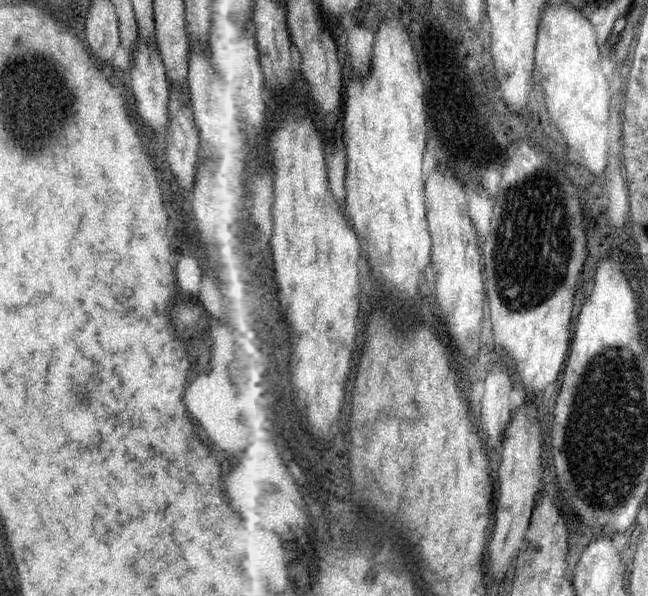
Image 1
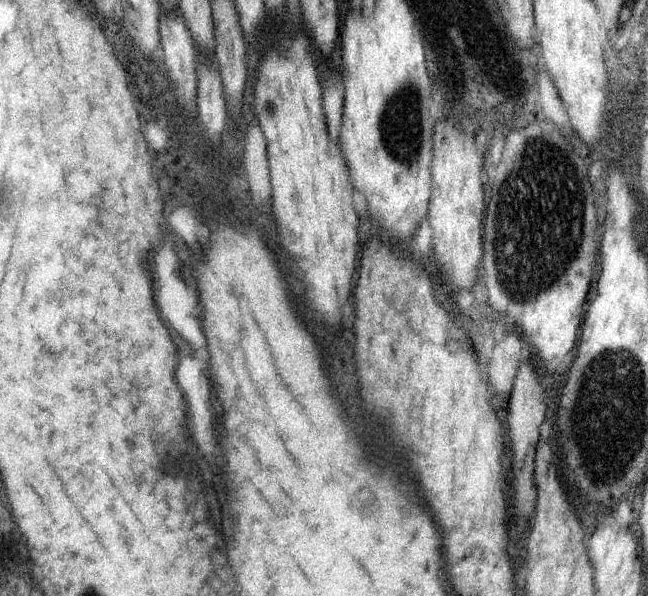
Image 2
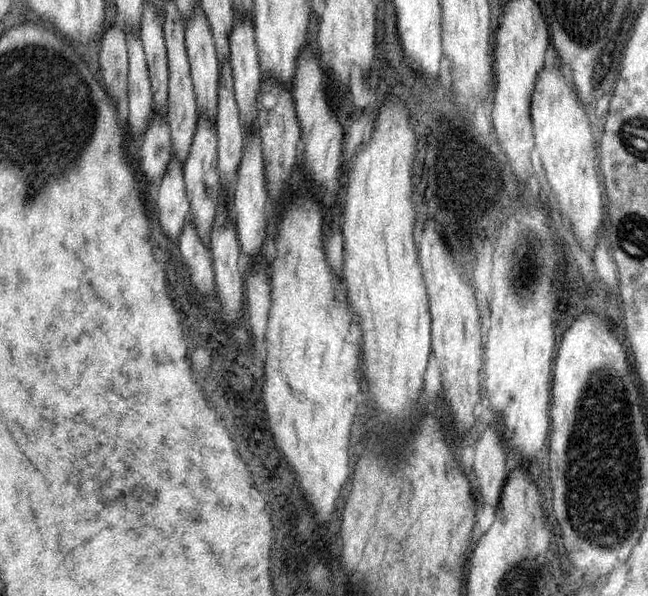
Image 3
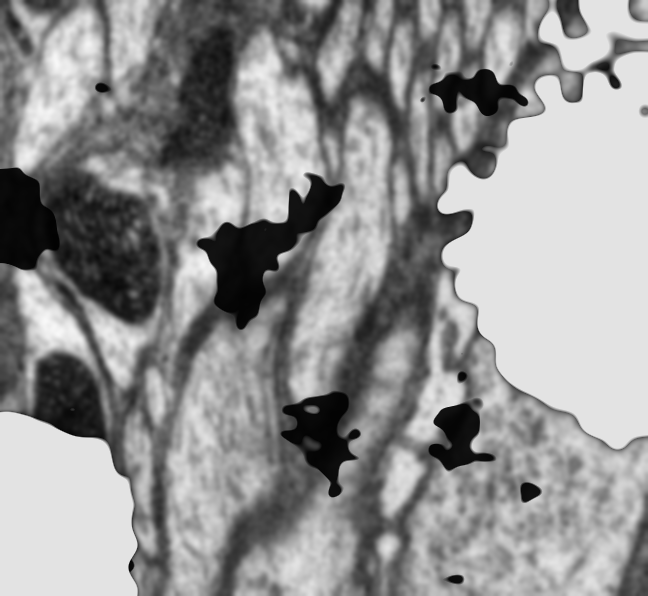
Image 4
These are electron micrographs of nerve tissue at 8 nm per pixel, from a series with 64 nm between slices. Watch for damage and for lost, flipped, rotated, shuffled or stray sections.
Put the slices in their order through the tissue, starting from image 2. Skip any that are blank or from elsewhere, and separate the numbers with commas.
2, 4, 1, 3

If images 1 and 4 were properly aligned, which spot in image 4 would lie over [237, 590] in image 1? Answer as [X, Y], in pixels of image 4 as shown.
[401, 574]

